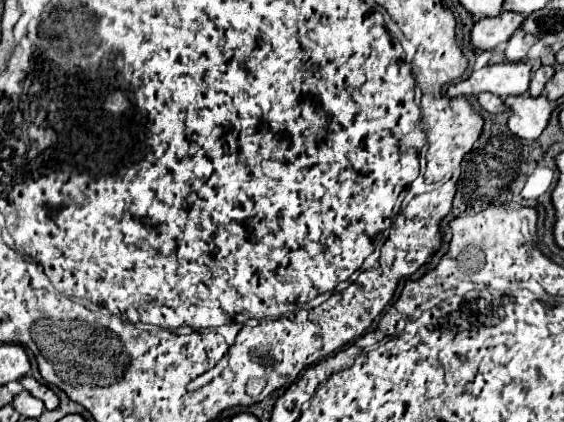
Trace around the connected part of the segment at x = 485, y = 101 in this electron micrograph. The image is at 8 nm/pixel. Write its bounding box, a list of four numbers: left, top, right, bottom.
[477,92,507,114]

